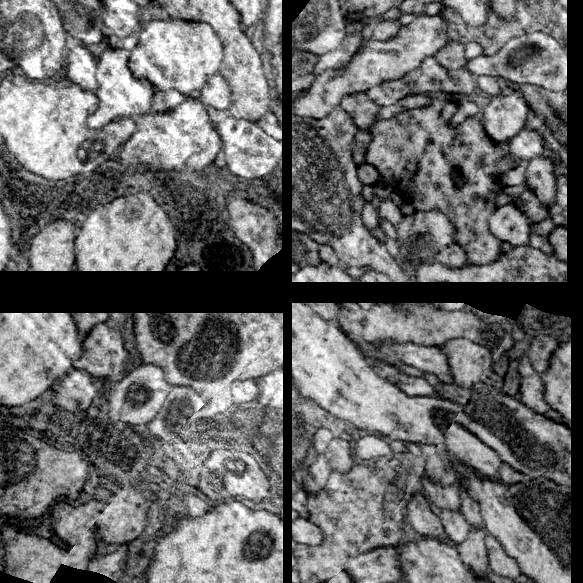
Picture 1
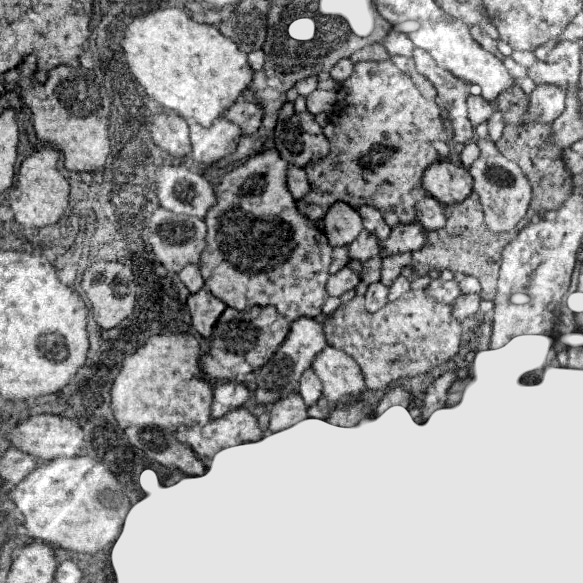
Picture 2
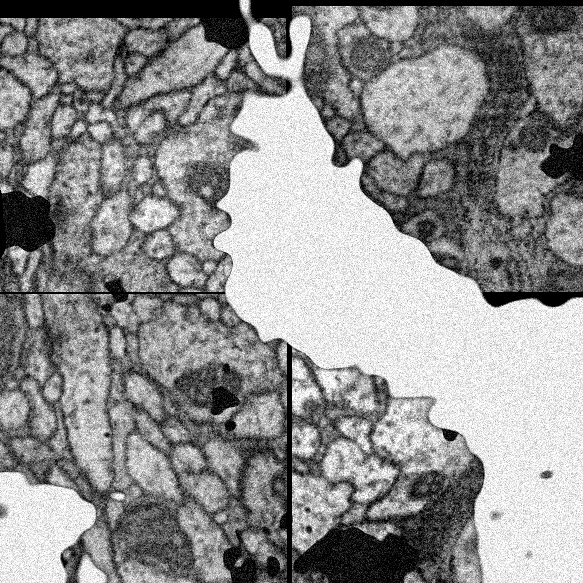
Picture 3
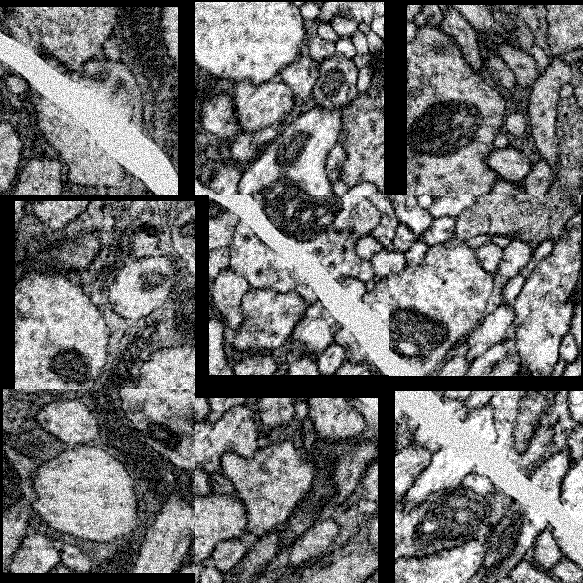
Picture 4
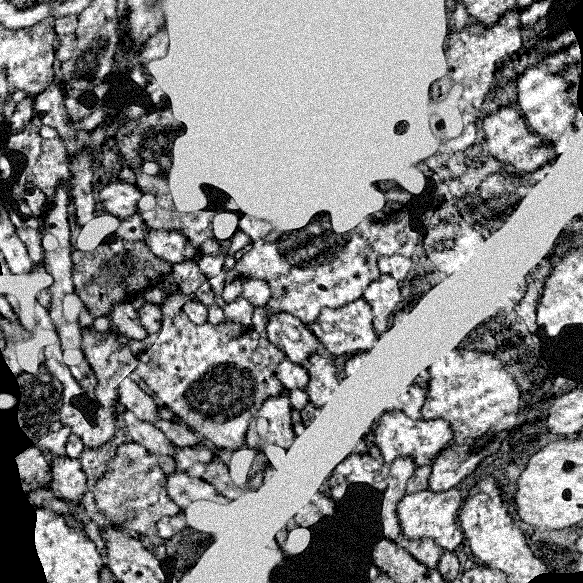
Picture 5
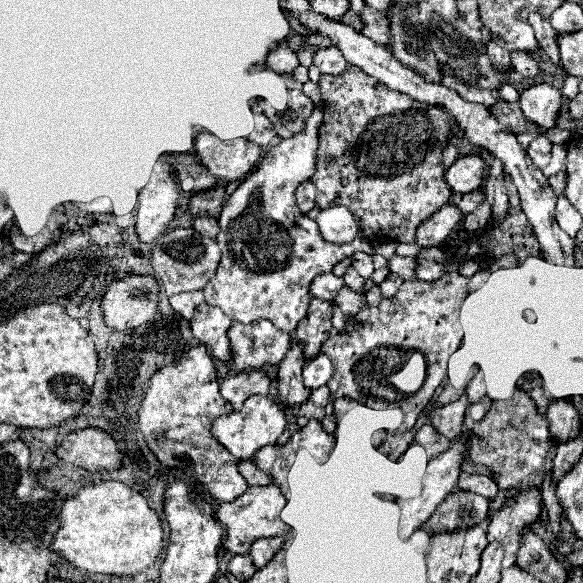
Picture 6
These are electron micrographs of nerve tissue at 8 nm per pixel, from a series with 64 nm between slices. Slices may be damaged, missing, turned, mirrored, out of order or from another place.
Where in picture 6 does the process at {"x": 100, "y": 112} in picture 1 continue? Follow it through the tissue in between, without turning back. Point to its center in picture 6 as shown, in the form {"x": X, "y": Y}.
{"x": 261, "y": 422}

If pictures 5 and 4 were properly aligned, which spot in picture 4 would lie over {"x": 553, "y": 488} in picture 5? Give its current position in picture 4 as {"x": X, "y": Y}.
{"x": 106, "y": 499}

